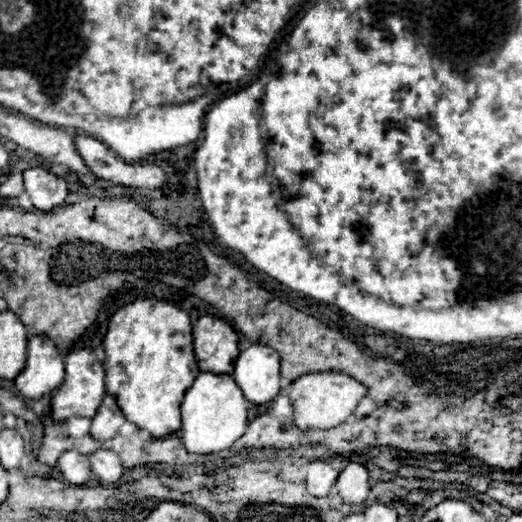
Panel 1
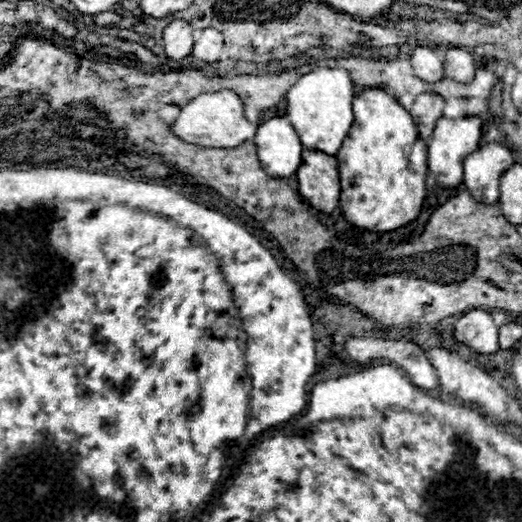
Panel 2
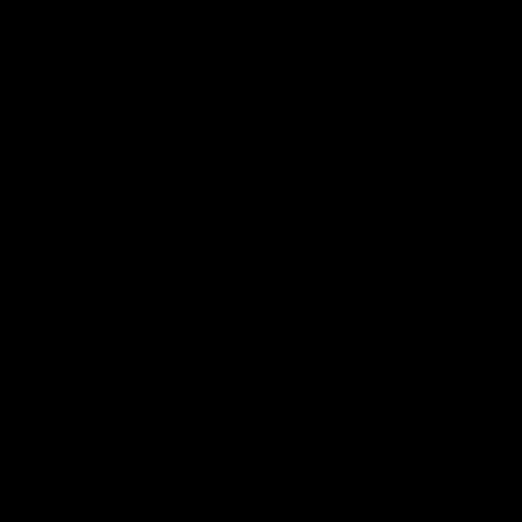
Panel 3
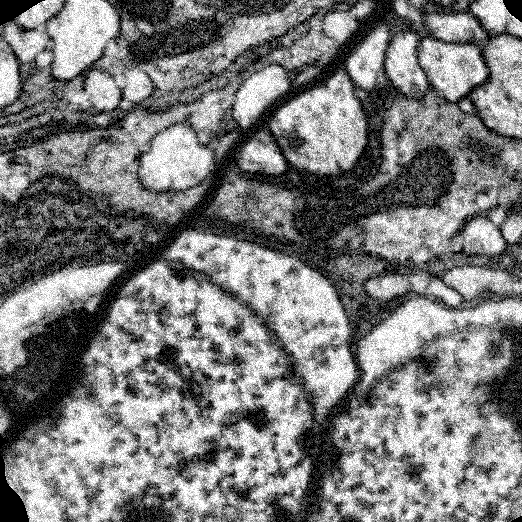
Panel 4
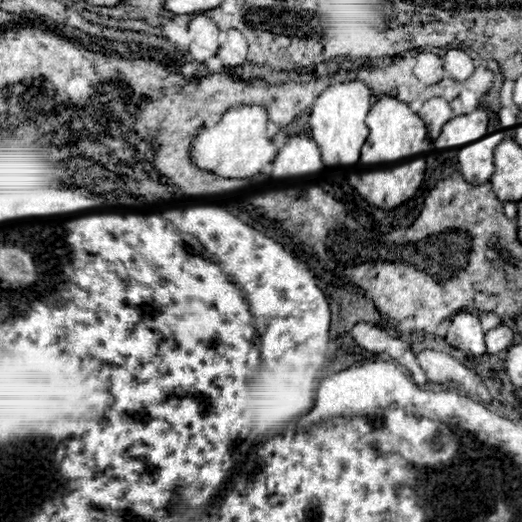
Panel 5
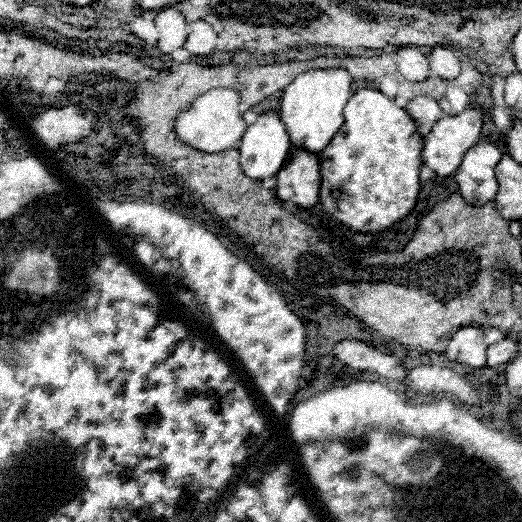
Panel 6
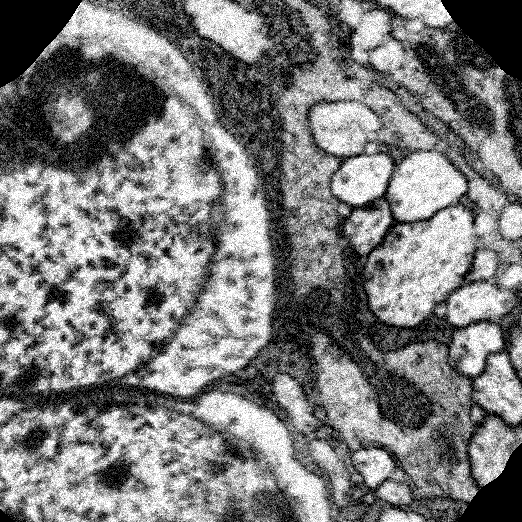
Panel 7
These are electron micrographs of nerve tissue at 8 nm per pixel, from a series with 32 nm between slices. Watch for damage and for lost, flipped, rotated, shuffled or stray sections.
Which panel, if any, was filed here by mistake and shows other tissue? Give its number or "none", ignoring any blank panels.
none

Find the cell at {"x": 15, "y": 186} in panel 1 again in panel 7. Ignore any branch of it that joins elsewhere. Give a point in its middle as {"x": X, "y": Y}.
{"x": 390, "y": 493}

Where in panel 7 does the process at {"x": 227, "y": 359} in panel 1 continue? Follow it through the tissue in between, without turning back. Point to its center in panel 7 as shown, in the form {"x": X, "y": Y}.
{"x": 365, "y": 229}

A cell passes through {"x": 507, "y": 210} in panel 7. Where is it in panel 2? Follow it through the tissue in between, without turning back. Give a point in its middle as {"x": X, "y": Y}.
{"x": 430, "y": 67}

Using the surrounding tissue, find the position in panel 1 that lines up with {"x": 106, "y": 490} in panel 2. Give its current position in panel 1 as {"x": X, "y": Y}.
{"x": 400, "y": 23}

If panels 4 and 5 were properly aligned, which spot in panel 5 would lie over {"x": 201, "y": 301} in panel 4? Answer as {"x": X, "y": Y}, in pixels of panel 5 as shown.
{"x": 202, "y": 279}

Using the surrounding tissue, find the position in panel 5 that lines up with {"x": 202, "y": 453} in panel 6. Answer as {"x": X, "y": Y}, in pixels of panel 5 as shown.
{"x": 192, "y": 457}

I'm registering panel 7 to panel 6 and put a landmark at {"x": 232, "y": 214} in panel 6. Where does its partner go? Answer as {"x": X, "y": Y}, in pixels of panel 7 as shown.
{"x": 294, "y": 209}

